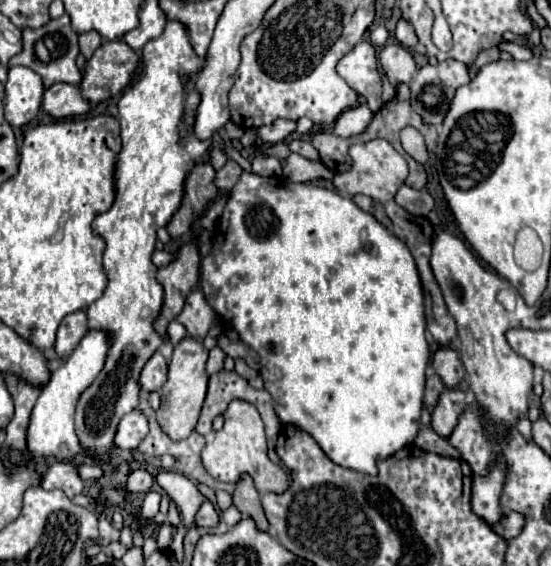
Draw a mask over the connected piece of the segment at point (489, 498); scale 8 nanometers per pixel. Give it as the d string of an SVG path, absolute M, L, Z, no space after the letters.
M501 466L493 468L487 476L473 478L471 510L489 524L499 522L501 518L503 508L499 506L499 494L501 494L503 482L505 482L505 472Z

